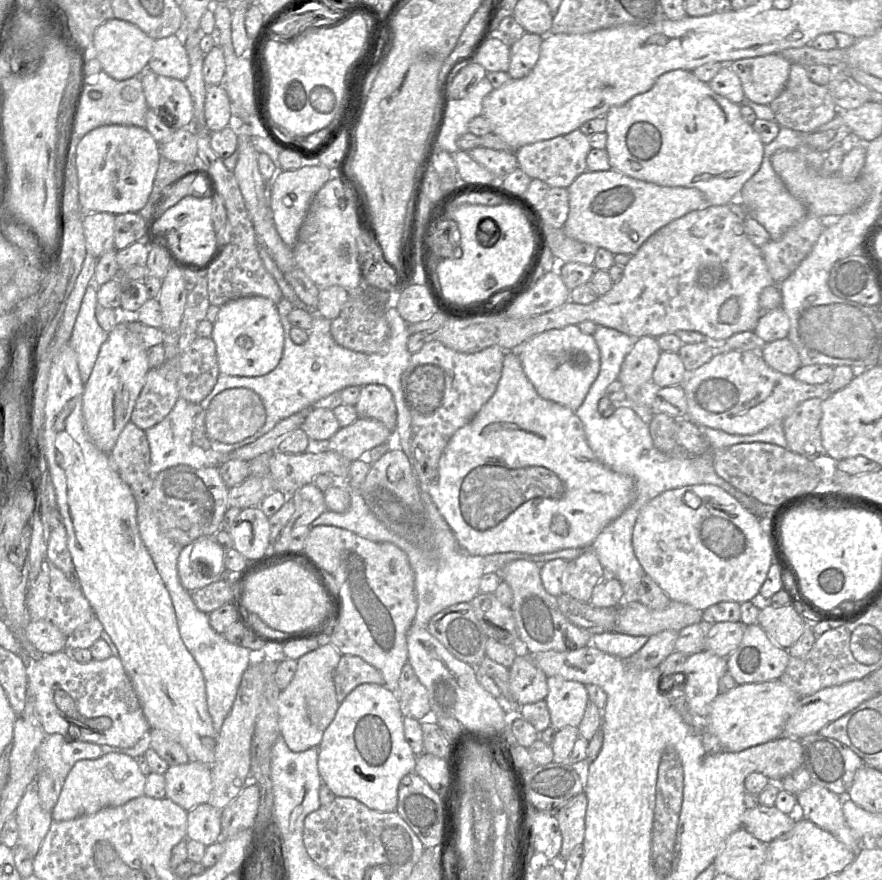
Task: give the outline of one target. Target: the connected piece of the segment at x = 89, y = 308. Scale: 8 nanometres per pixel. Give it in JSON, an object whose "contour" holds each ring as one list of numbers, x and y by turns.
{"contour":[[94,283,87,287,69,340,76,352,84,385,92,373,101,345,108,338,108,332,100,327,95,316,97,287]]}

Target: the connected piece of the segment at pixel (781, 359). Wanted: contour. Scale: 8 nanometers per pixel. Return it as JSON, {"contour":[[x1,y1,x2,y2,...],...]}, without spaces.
{"contour":[[787,337,764,344,759,353,772,369,786,375,793,375,802,366,796,348]]}

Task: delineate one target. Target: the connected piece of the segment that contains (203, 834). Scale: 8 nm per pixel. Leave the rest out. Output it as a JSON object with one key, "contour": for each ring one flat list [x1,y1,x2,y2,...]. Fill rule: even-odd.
{"contour":[[210,803,200,804,189,810,186,836,206,847,221,840,221,810]]}

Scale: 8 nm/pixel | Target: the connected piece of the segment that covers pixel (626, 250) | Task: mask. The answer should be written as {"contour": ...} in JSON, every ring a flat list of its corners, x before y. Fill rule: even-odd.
{"contour":[[617,170,588,171,579,175,567,188,569,213,563,225,565,235,571,239,605,248,612,254,634,255,641,245,657,230,689,212,708,206,705,195,696,188,660,186,637,180]]}

